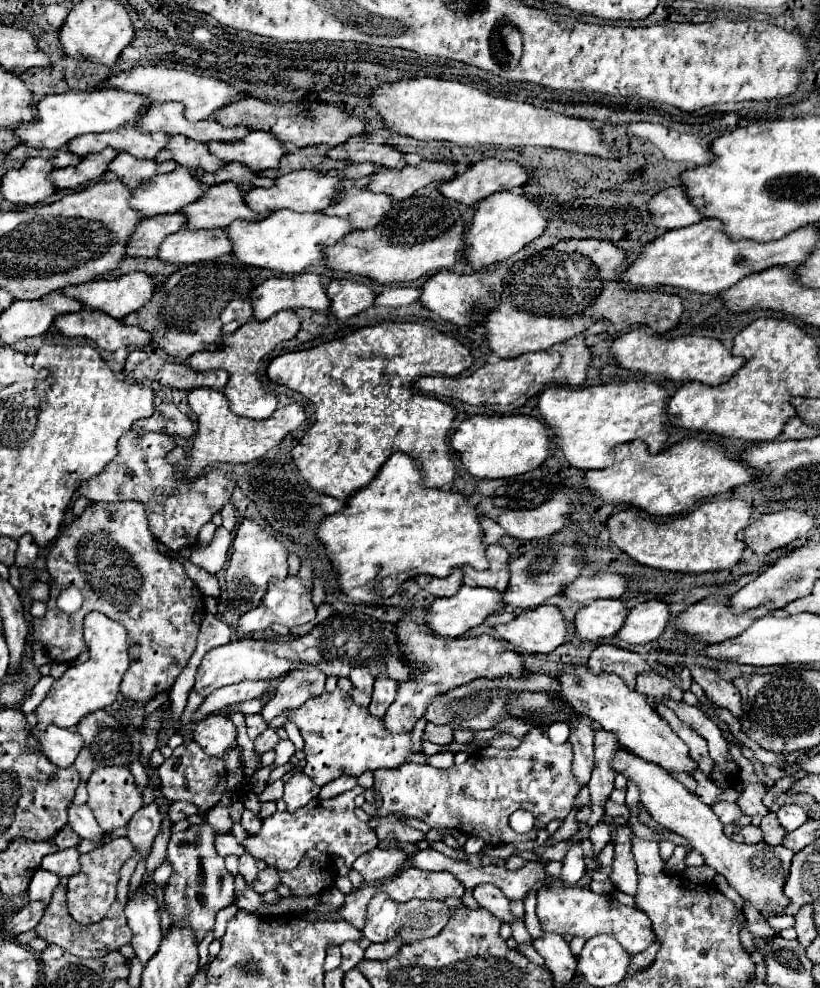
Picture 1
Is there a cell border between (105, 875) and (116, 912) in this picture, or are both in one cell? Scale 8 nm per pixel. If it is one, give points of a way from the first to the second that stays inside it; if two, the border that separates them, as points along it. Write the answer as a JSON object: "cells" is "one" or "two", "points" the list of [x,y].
{"cells":"two","points":[[66,888],[68,913],[79,924],[94,925],[94,923],[99,923],[107,915],[109,908],[117,897],[117,886],[121,868],[136,853]]}

